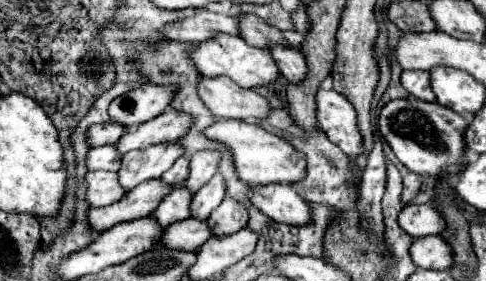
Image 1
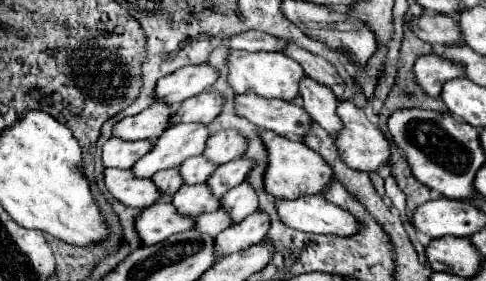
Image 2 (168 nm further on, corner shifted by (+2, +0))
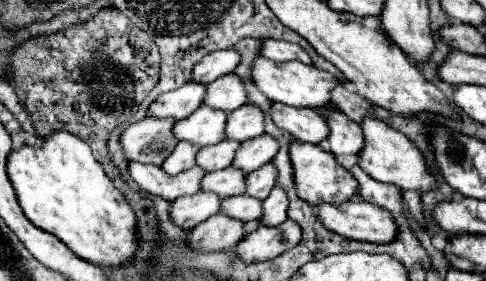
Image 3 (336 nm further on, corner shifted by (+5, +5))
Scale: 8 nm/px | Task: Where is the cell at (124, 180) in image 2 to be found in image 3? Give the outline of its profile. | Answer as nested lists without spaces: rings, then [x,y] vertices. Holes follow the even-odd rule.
[[[131,162],[129,174],[143,192],[159,194],[165,200],[173,202],[185,194],[197,194],[197,190],[201,190],[201,176],[205,176],[207,172],[203,168],[193,166],[191,170],[185,170],[177,176],[169,176],[155,164]]]

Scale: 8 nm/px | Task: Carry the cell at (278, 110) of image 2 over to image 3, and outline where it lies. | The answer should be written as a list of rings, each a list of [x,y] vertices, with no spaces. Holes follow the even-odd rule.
[[[275,102],[271,106],[271,118],[299,142],[319,144],[329,136],[325,116],[313,108],[293,108]]]

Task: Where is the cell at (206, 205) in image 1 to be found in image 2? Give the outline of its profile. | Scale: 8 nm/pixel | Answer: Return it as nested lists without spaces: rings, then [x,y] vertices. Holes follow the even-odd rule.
[[[244,157],[228,161],[228,163],[220,165],[212,173],[212,177],[206,181],[206,185],[208,185],[208,189],[212,189],[212,193],[216,193],[216,197],[222,197],[228,189],[240,185],[246,179],[246,175],[252,169],[252,165],[254,163],[248,161],[248,159],[244,159]]]

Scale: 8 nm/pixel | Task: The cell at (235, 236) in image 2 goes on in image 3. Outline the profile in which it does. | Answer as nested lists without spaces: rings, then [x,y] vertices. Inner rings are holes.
[[[275,186],[271,190],[271,194],[263,200],[263,218],[261,222],[263,224],[269,224],[269,226],[277,226],[281,222],[287,220],[287,208],[289,208],[289,198],[287,198],[287,192],[279,186]]]

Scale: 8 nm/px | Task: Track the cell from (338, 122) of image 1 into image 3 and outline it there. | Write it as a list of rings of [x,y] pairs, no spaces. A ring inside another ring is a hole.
[[[365,118],[361,128],[365,134],[365,148],[359,154],[359,164],[371,178],[385,184],[395,184],[401,190],[429,192],[437,188],[437,178],[431,174],[425,156],[405,134],[393,130],[391,126],[387,126],[383,120],[377,118]]]

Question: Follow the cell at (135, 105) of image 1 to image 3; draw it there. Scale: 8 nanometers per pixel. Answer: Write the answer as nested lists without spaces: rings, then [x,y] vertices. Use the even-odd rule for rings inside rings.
[[[235,48],[211,52],[193,68],[193,82],[211,84],[219,76],[231,74],[239,62],[241,62],[241,54]]]

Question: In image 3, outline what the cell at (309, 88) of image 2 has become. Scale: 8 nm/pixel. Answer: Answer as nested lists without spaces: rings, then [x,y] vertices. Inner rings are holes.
[[[329,110],[327,124],[331,130],[329,144],[331,144],[333,154],[337,156],[359,156],[361,154],[361,148],[365,146],[365,138],[363,138],[359,124],[351,122],[339,110]]]

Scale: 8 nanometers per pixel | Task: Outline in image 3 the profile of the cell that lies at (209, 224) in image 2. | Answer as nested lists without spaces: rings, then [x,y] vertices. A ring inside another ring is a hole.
[[[247,194],[231,196],[221,202],[221,212],[233,218],[239,218],[243,222],[253,222],[261,218],[261,200]]]

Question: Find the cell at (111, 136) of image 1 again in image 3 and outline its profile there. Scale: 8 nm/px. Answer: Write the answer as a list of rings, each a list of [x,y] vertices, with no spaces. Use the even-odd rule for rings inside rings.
[[[189,82],[173,92],[165,92],[159,96],[159,100],[155,100],[151,104],[149,116],[157,116],[157,118],[173,116],[177,120],[183,120],[183,118],[191,116],[191,112],[203,104],[205,88],[207,86],[203,86],[203,84]]]

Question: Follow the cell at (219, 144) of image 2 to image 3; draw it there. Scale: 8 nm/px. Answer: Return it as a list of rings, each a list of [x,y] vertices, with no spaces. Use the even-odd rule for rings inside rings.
[[[241,106],[229,114],[227,130],[225,130],[227,138],[245,142],[249,138],[261,136],[265,132],[263,120],[265,120],[265,114],[259,106]]]

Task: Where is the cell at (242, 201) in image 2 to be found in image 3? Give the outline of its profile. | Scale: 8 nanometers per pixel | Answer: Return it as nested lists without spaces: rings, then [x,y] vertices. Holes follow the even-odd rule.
[[[269,162],[247,176],[247,190],[245,192],[249,196],[265,200],[265,196],[269,196],[275,182],[277,182],[277,168],[275,168],[275,164]]]

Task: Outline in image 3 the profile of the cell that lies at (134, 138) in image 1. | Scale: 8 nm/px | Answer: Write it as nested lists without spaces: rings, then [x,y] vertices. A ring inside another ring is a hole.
[[[237,74],[221,76],[207,86],[205,104],[211,108],[233,112],[245,102],[247,102],[247,90],[243,86],[243,80]]]

